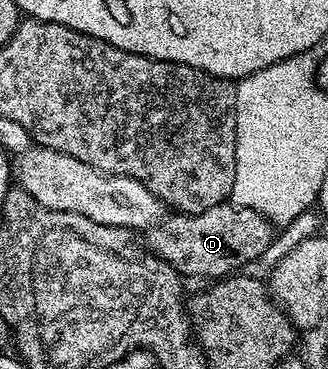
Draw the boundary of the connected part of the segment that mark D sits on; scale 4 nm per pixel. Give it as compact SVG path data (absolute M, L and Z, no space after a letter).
M227 200L216 204L216 208L208 208L199 214L179 214L177 212L163 217L162 221L156 226L151 226L145 235L144 242L148 247L149 253L156 255L157 258L164 260L177 274L182 275L183 279L206 278L205 280L221 280L231 272L239 268L246 268L246 265L257 263L264 252L274 242L276 237L276 227L260 212L252 208L236 206L233 202Z

